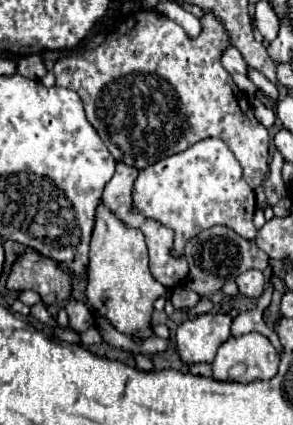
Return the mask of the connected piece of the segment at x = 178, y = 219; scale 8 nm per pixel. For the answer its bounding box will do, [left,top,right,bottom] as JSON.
[132,139,256,257]

